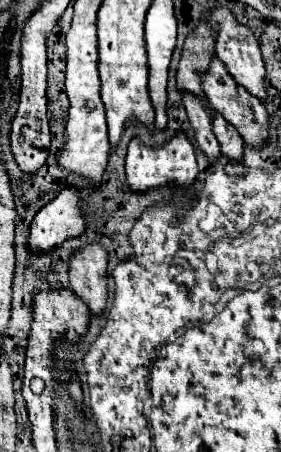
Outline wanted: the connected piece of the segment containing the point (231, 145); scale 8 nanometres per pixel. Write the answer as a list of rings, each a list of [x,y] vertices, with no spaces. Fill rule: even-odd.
[[[219,114],[215,116],[213,132],[215,132],[215,138],[219,140],[221,154],[227,156],[229,160],[241,162],[243,160],[243,140],[237,134],[237,130],[227,120],[223,120],[223,116],[219,116]]]

